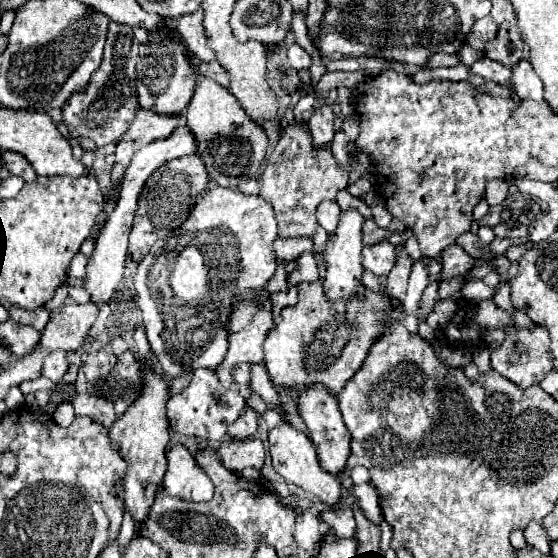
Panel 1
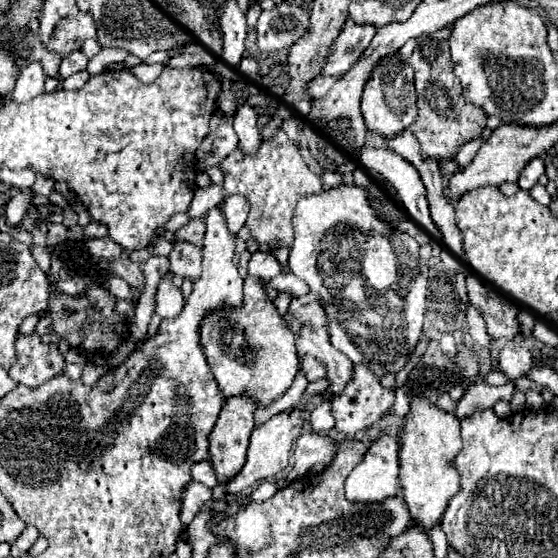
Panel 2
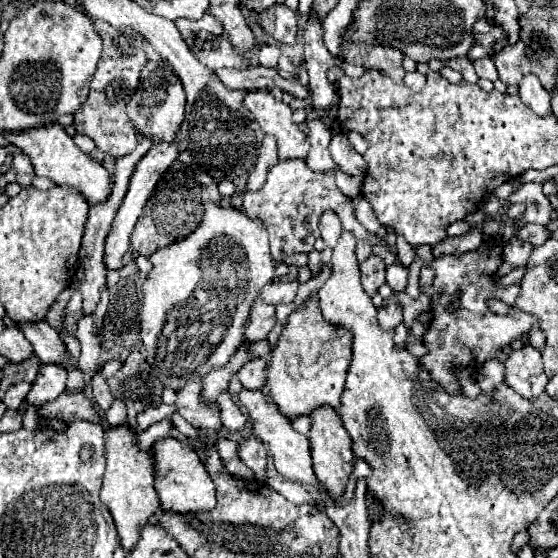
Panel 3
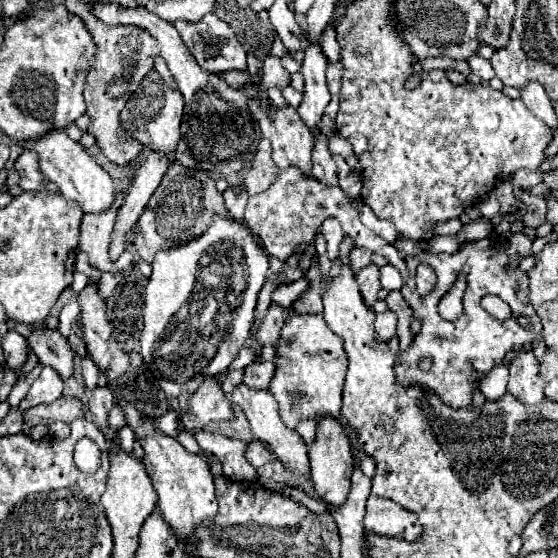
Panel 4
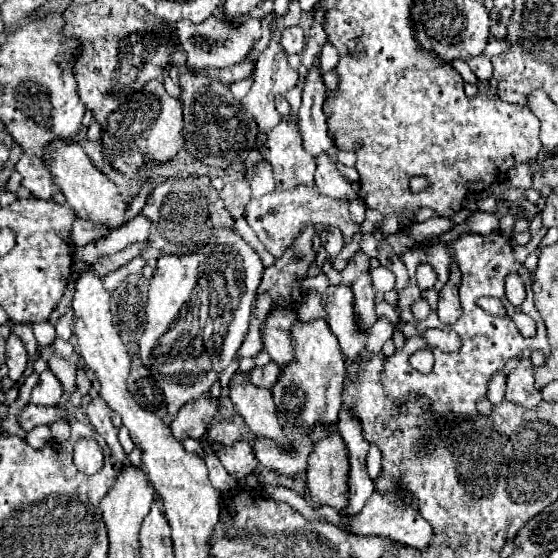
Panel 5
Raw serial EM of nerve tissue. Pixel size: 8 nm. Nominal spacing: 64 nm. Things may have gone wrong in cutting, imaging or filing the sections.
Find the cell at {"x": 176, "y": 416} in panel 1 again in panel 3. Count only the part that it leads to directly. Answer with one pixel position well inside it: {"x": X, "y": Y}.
{"x": 188, "y": 402}

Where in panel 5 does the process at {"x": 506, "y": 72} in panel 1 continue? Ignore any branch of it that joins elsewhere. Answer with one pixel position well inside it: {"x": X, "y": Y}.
{"x": 482, "y": 66}

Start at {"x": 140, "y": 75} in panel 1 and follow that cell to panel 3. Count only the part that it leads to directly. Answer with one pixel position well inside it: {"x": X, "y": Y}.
{"x": 158, "y": 108}

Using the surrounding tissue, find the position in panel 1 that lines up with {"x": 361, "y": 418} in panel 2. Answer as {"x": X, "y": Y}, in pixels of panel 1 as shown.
{"x": 200, "y": 423}

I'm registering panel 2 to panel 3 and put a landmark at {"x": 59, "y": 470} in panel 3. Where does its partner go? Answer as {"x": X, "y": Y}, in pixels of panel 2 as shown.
{"x": 505, "y": 462}

